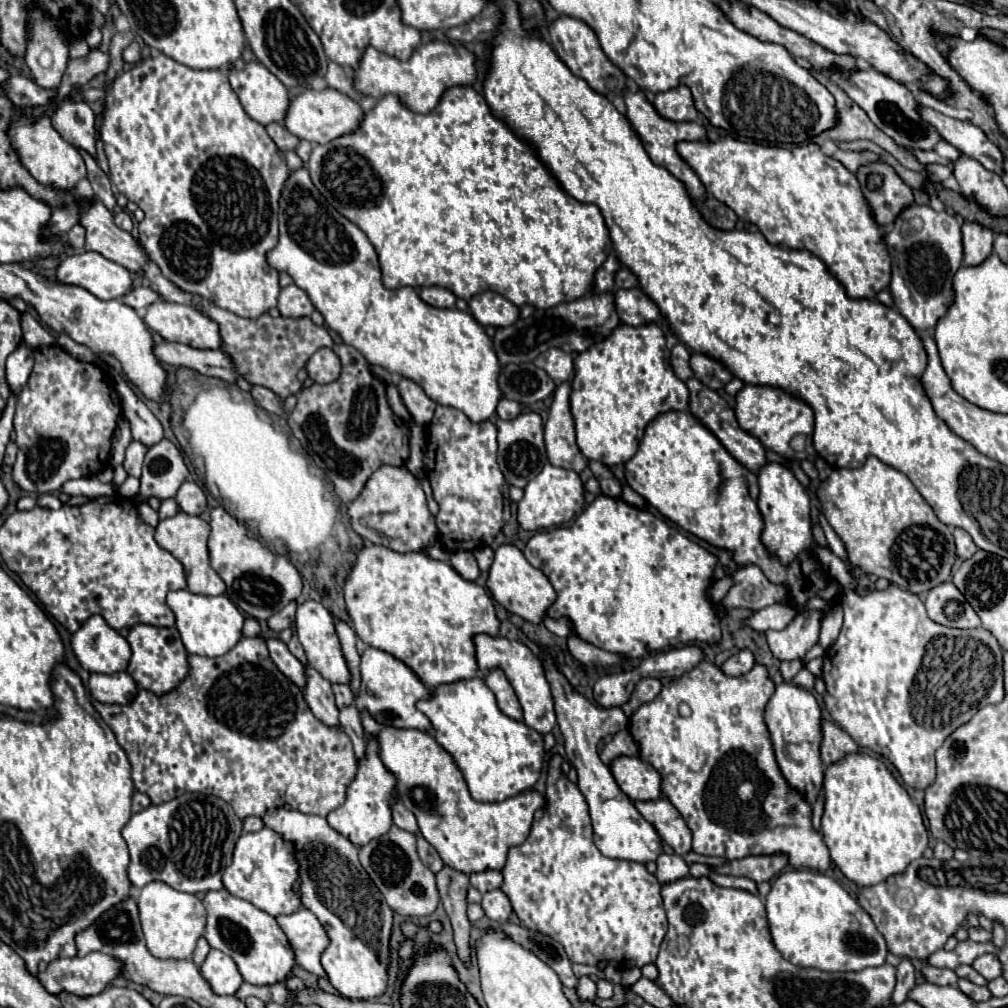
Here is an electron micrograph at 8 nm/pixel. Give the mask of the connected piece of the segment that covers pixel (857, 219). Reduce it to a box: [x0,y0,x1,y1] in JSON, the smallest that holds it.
[677,137,889,299]

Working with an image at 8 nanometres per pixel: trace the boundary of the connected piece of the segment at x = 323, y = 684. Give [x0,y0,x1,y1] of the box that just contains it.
[305,667,339,727]

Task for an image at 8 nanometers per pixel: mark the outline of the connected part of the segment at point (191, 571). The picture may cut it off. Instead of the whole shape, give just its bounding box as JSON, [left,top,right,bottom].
[155,511,225,595]

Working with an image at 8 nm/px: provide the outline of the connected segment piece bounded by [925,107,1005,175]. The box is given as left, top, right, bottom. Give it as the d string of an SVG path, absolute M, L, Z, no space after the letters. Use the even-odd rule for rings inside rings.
M929 107L925 109L925 119L929 119L929 123L933 123L937 131L941 131L941 137L953 147L957 147L959 153L977 159L989 171L1003 175L1003 153L999 147L995 147L993 141L987 139L987 135L979 127L967 121L957 121Z

